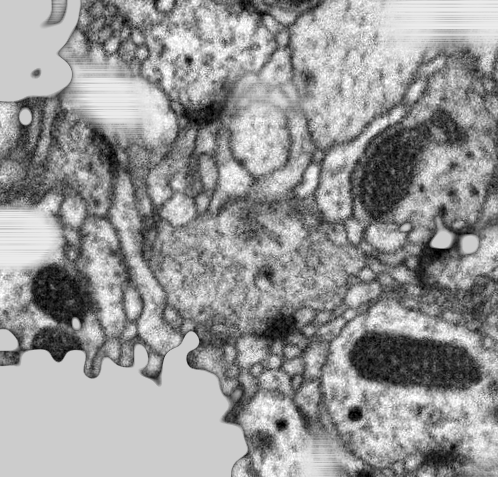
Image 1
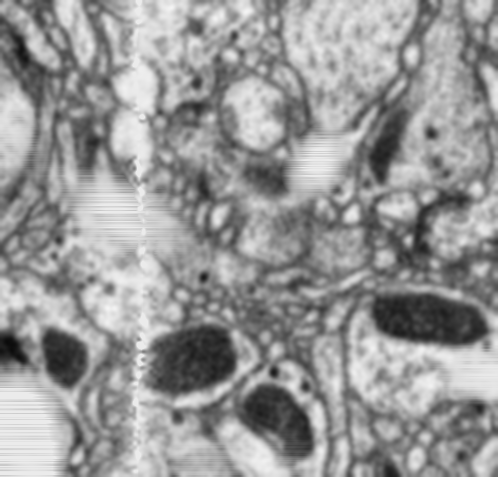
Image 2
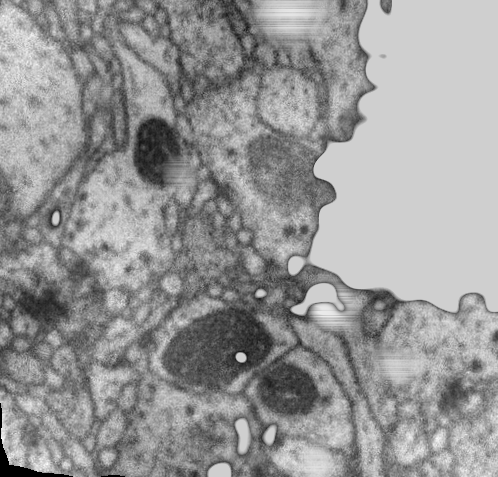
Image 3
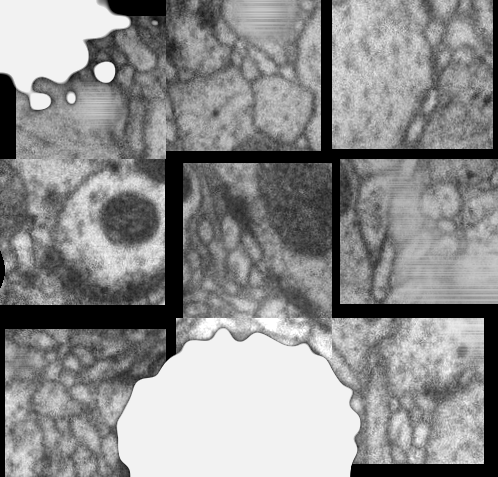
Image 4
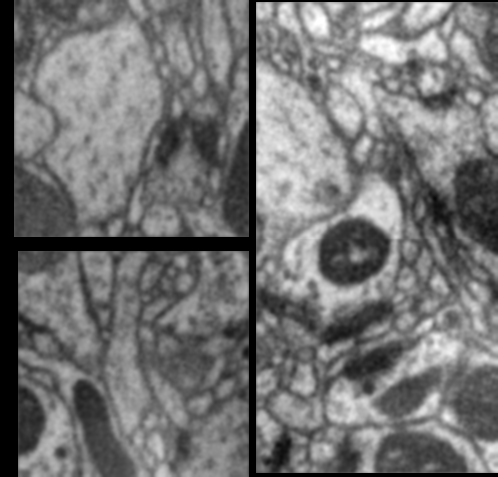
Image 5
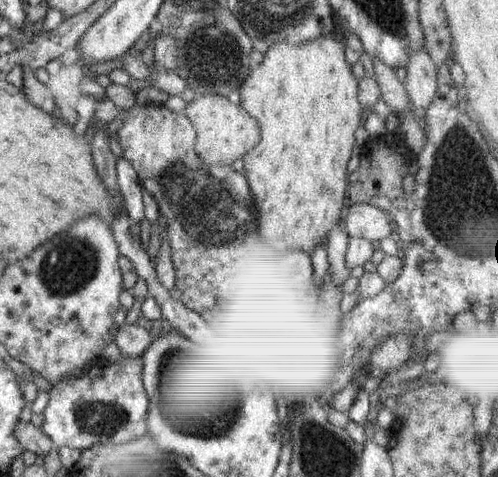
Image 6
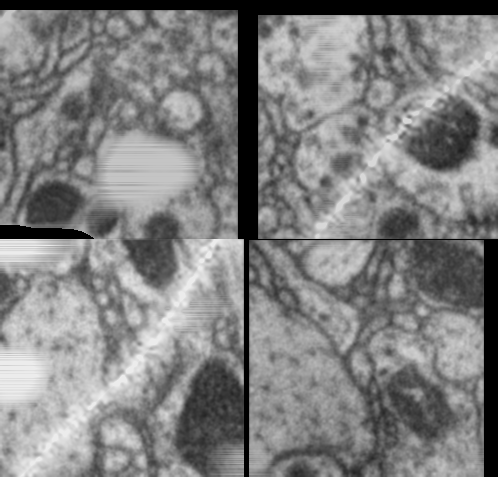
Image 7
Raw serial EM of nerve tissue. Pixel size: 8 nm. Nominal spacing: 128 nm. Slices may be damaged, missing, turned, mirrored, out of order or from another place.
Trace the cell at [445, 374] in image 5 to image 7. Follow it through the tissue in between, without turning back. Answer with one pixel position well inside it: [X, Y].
[338, 155]

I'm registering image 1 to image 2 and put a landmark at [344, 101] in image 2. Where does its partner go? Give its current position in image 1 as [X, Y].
[344, 133]

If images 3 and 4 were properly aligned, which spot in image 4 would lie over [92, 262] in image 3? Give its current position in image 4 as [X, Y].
[93, 260]

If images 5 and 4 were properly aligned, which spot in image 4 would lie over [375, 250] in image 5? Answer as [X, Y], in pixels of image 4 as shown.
[150, 229]

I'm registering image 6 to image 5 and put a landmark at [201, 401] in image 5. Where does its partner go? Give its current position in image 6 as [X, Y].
[411, 383]

